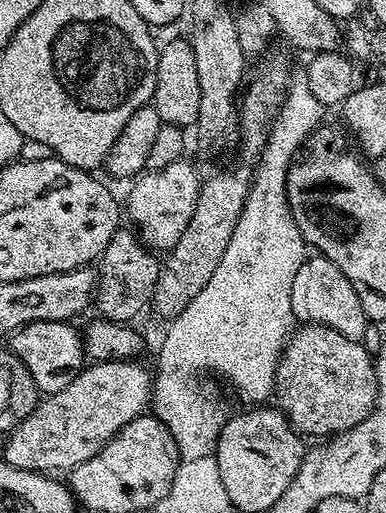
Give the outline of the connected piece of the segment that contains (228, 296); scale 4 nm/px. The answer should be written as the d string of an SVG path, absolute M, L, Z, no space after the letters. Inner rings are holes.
M303 75L290 80L284 94L284 101L279 108L279 115L268 130L267 141L257 158L252 172L252 184L249 195L242 208L241 218L237 221L233 239L229 239L229 247L225 247L225 255L221 255L221 263L217 271L193 295L193 299L176 317L170 318L167 334L163 337L163 346L159 349L159 373L153 377L153 392L150 408L154 416L173 435L173 443L177 443L180 462L202 459L212 455L219 445L219 432L223 429L225 412L199 386L202 373L216 373L224 377L239 392L239 397L247 403L263 403L275 392L275 376L279 366L279 356L293 329L291 311L291 292L293 278L303 266L309 250L305 246L305 238L301 235L288 207L287 177L288 170L295 156L310 138L311 134L322 124L325 107L313 97L309 85Z

